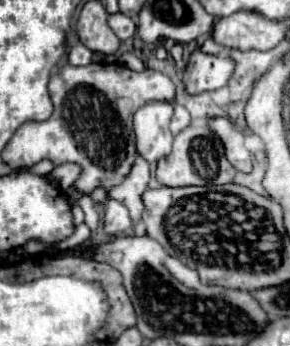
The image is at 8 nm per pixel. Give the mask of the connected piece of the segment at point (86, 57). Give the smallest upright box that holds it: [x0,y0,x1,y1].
[69,44,93,66]

